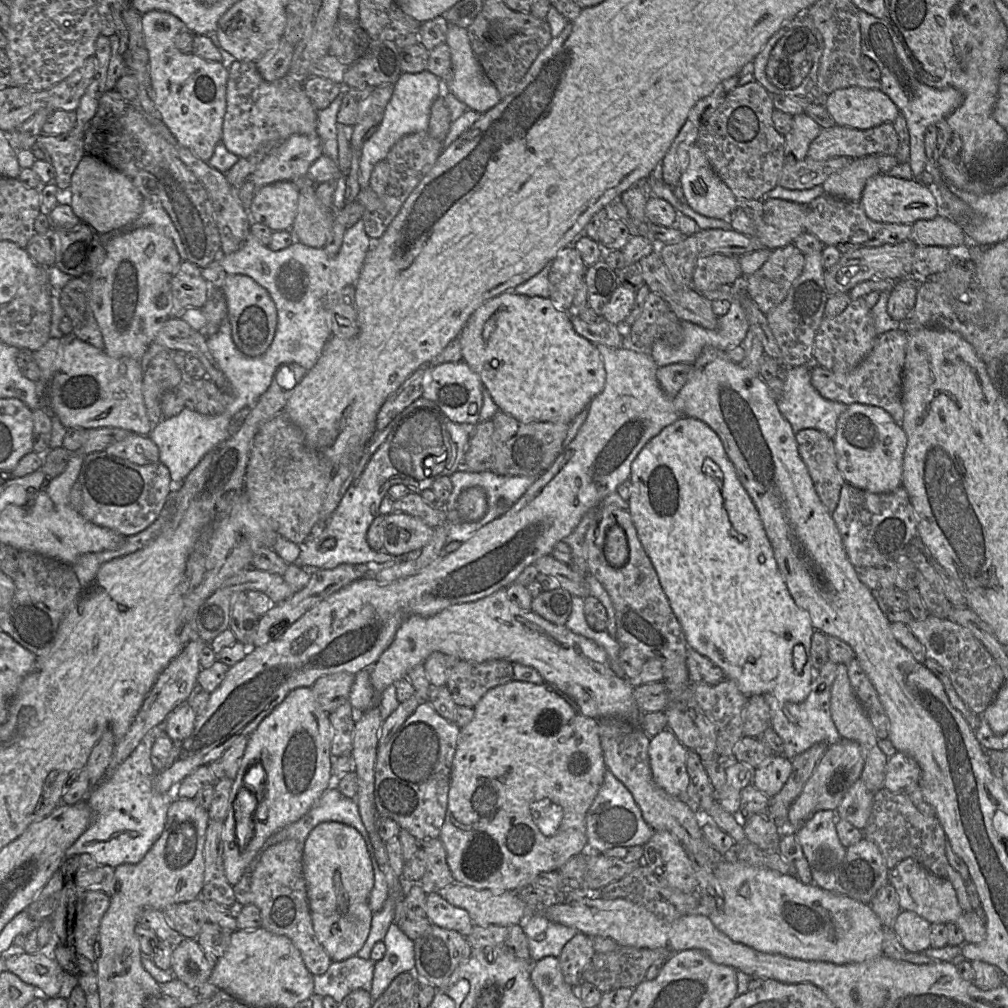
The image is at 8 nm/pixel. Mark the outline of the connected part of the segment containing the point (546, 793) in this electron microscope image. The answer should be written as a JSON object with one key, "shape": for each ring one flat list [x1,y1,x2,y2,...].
{"shape":[[511,680,488,690,473,708,473,719,460,728,450,774,448,806,439,838,445,847,446,862,454,883,492,892,516,892,532,885,541,872,558,871,570,858,587,850,586,814,603,783,607,769,600,744,598,720,585,716,573,699,549,682,536,684]]}

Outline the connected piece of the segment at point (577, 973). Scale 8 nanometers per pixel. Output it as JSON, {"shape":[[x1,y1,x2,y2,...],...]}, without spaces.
{"shape":[[578,932,563,947,559,963,565,982,577,989,581,984,581,974,595,950,592,946,591,937]]}

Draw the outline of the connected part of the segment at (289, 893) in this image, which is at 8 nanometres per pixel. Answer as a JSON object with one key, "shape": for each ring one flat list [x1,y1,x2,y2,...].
{"shape":[[287,839,260,851,252,874,252,903,261,913,261,927,276,935,288,937,299,950,303,962,313,976,324,974,332,960,320,944,311,920,306,882,303,874,304,843]]}

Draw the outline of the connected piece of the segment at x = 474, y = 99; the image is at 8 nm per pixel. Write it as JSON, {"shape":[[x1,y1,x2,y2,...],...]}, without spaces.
{"shape":[[448,24,446,44,451,54,451,72,443,80,444,91,451,92,466,106,480,113,485,113,501,101,495,85,487,78,478,62,468,37,468,30,454,24]]}

